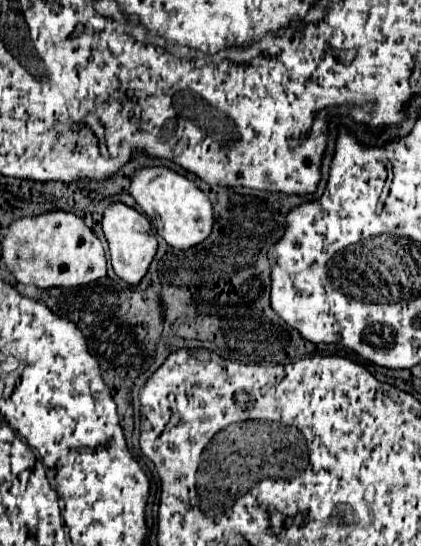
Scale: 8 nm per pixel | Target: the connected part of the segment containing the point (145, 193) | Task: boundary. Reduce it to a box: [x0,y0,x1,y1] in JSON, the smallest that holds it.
[130,166,214,250]

